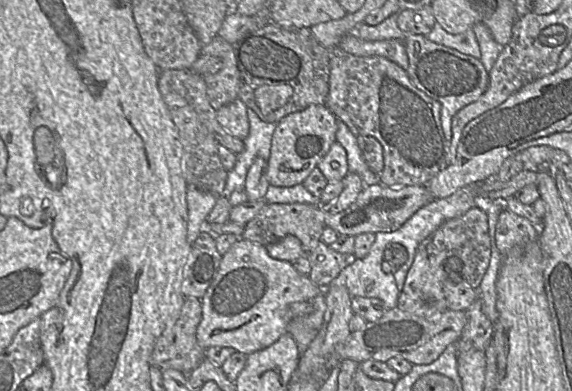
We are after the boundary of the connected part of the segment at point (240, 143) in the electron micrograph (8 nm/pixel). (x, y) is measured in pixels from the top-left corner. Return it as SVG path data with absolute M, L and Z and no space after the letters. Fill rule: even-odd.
M191 68L159 70L158 87L178 130L183 148L182 172L187 183L220 197L226 185L228 170L220 161L219 144L237 154L243 151L244 141L220 125L216 118L217 110L209 102L204 77Z

